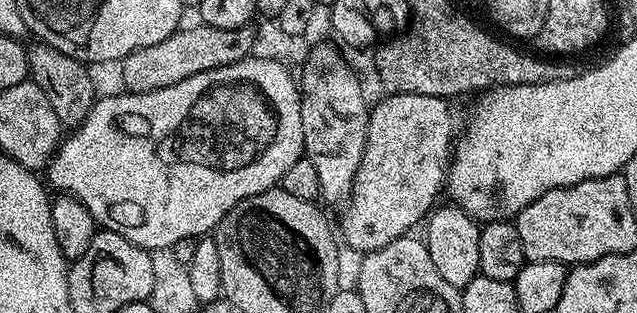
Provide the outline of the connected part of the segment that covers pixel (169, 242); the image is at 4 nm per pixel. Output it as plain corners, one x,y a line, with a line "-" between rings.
247,57
234,61
233,64
223,65
221,68
210,68
206,72
194,73
177,84
166,88
156,88
153,91
125,94
120,96
106,96
97,98
89,115
81,121
79,127
71,132
72,135
63,140
57,147
52,162
46,168
46,179
51,190
56,193
67,193
72,198
82,201
86,209
95,217
97,224
103,230
113,231
126,237
134,245
145,249
171,248
183,238
196,239
215,232
220,223
242,201
254,197
263,191
271,191
279,184
280,179
304,155
304,134
302,133
302,109
300,108
301,88
297,80
292,79
293,73
285,64
276,59
259,59

